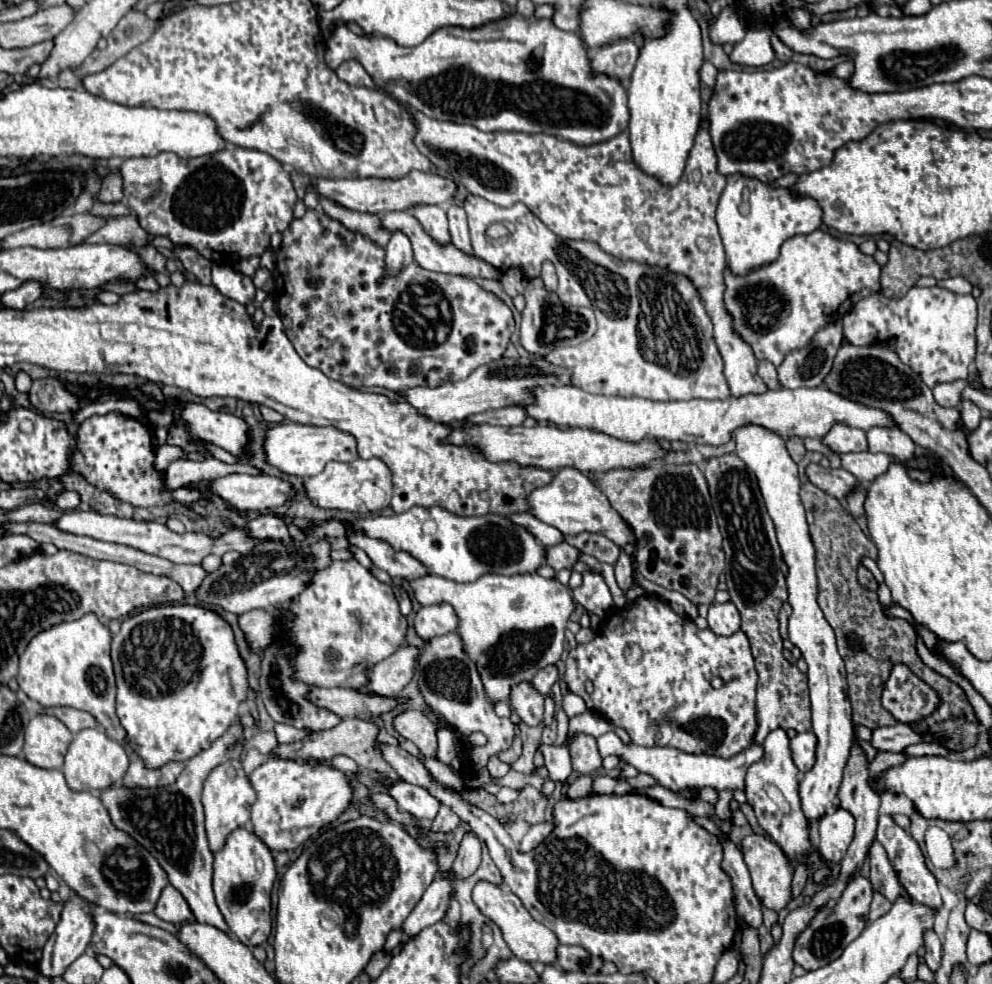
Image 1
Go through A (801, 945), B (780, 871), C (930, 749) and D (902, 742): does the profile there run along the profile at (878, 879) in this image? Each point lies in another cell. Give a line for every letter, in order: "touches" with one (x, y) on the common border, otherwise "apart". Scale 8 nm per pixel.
A: touches (871, 884)
B: apart
C: apart
D: apart

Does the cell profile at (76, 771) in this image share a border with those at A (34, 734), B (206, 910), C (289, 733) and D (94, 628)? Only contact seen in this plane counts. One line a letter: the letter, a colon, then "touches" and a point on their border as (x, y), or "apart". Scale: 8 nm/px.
A: touches (66, 751)
B: touches (109, 787)
C: apart
D: touches (111, 738)

